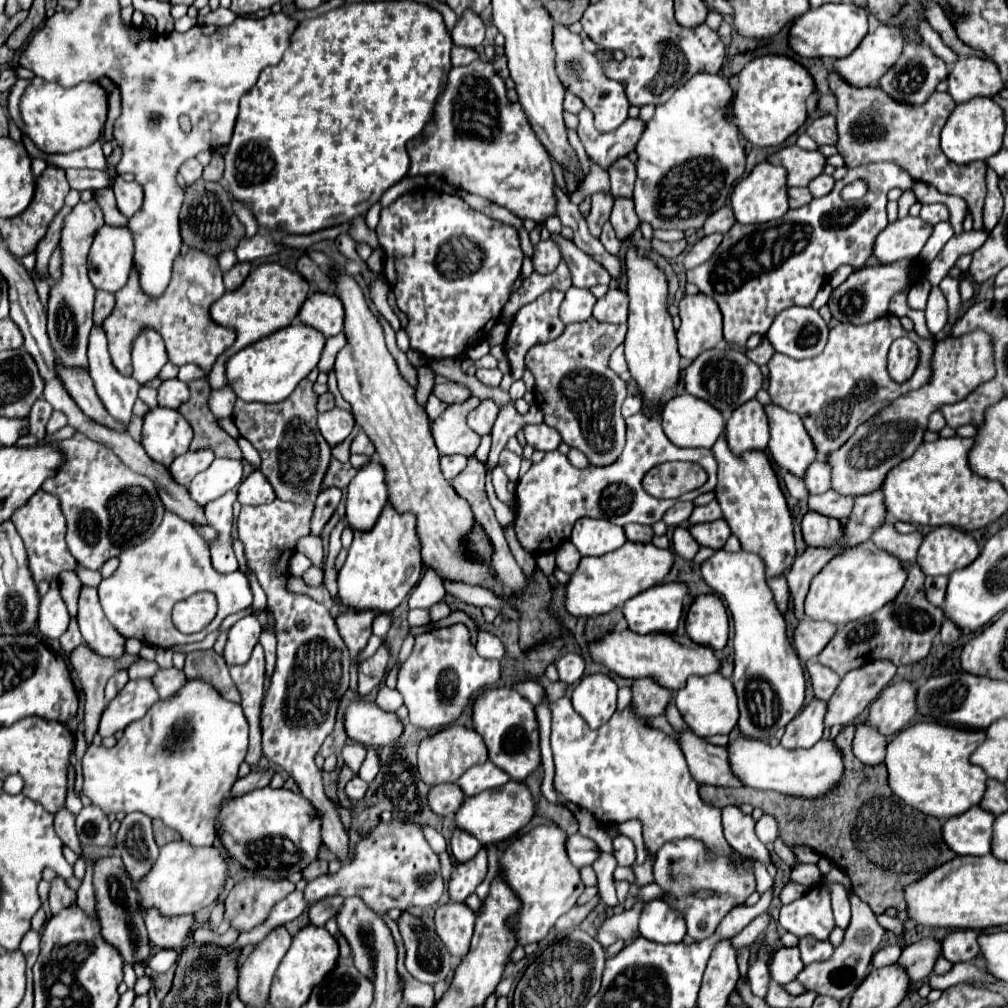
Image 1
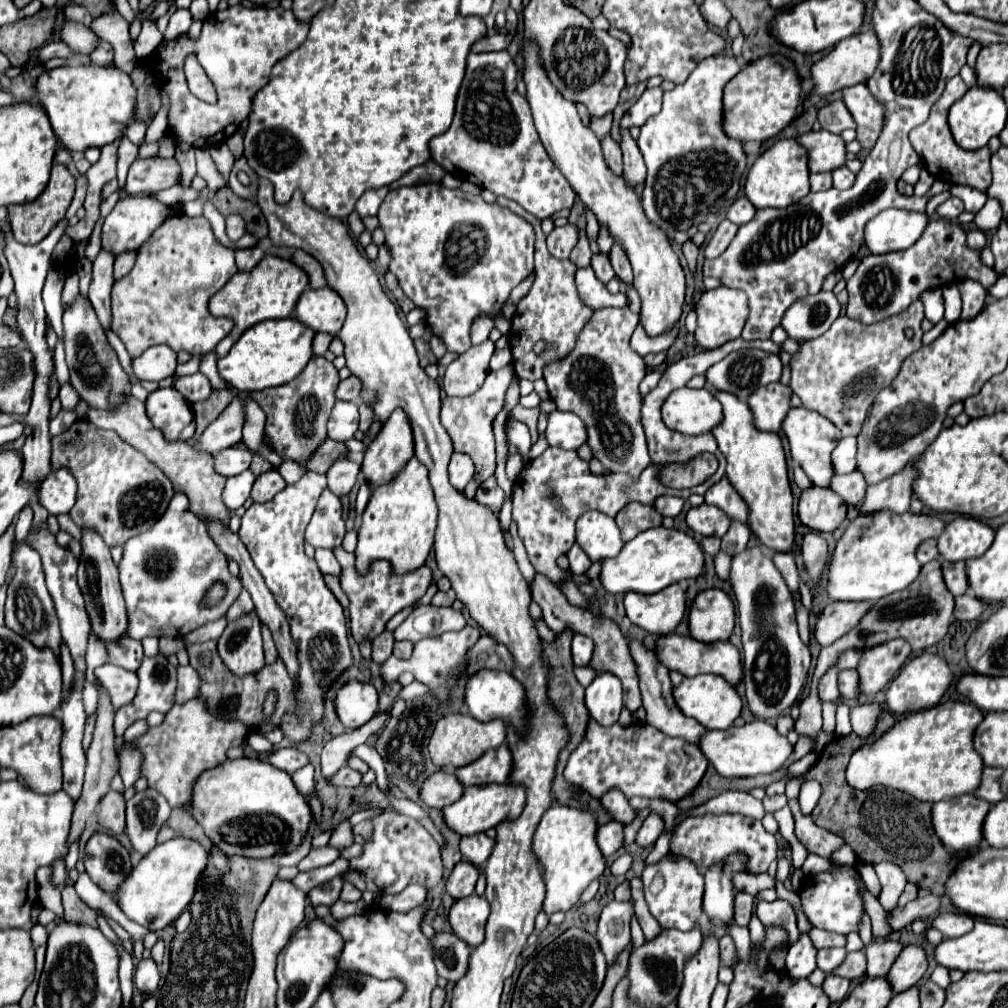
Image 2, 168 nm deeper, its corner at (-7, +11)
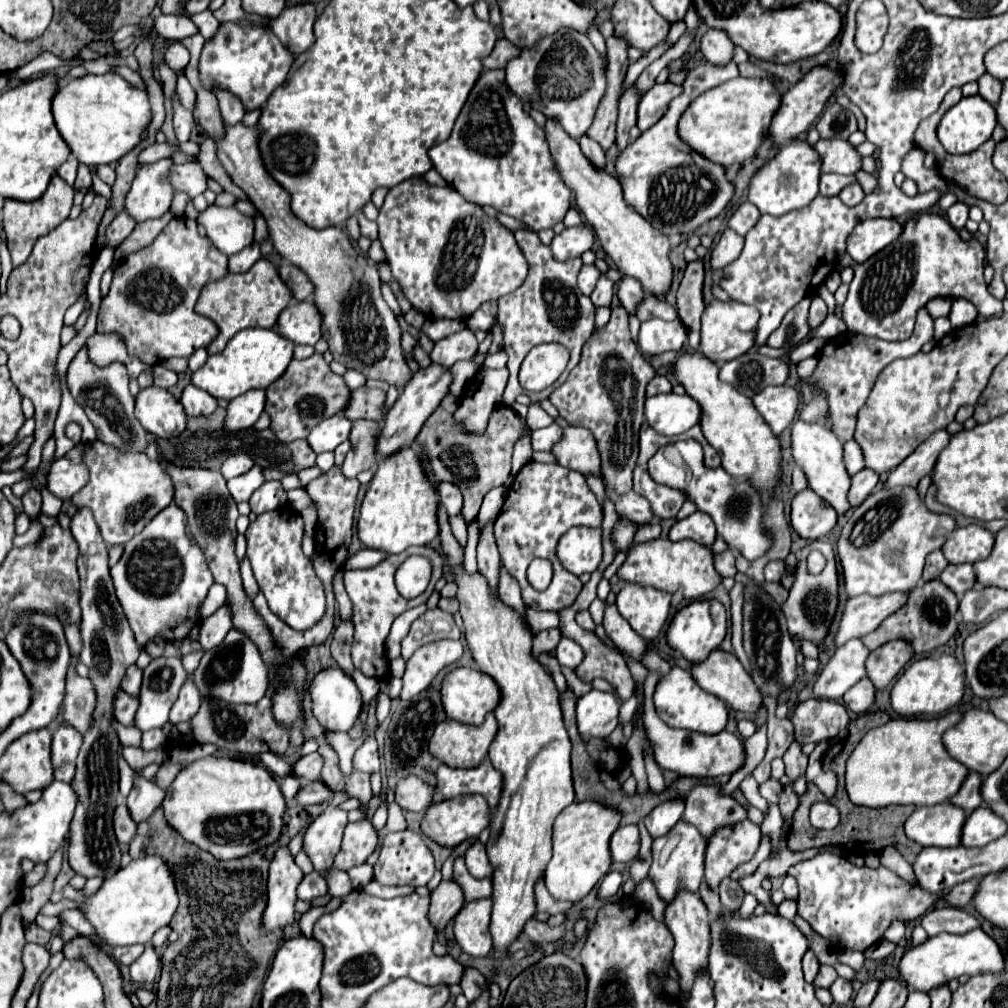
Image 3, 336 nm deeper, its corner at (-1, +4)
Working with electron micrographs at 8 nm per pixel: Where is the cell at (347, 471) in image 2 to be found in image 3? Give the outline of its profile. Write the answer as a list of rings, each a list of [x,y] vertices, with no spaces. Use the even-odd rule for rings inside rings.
[[[358,420],[352,426],[350,442],[352,450],[348,452],[344,464],[340,466],[346,478],[356,478],[364,470],[376,468],[376,436],[380,432],[380,424],[374,420]]]

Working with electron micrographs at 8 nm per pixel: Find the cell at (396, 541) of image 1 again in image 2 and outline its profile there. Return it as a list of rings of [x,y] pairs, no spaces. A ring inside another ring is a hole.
[[[412,457],[388,485],[372,489],[372,497],[362,513],[362,523],[358,529],[358,571],[366,573],[370,563],[376,559],[388,559],[396,575],[410,573],[424,565],[434,545],[436,515],[438,509],[428,481],[428,469],[416,457]]]

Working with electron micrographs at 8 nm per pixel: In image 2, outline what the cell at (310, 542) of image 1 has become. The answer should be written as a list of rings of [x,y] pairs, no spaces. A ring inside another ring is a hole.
[[[316,549],[316,563],[318,563],[322,573],[330,573],[330,575],[336,575],[336,577],[340,577],[340,573],[342,573],[340,563],[330,549]]]

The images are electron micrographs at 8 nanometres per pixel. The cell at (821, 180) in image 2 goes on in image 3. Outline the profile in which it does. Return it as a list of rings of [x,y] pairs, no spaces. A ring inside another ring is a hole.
[[[822,174],[820,176],[820,194],[822,196],[836,196],[846,184],[854,182],[854,176],[840,176],[840,174]]]

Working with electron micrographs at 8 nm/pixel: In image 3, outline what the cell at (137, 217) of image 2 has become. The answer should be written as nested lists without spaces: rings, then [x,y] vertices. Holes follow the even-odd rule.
[[[162,158],[150,166],[144,166],[136,174],[124,202],[126,214],[136,224],[142,224],[152,218],[162,218],[168,212],[170,200],[174,194],[170,184],[166,184],[170,166],[172,166],[172,160]]]

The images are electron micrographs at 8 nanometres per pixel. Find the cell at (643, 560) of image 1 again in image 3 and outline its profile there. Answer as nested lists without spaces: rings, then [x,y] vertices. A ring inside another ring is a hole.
[[[650,540],[650,542],[638,542],[628,550],[626,562],[620,566],[616,576],[628,584],[638,584],[638,586],[652,586],[662,592],[674,594],[680,590],[684,598],[694,600],[698,596],[704,596],[716,588],[720,582],[720,576],[714,570],[712,564],[712,550],[694,542],[694,540]]]

